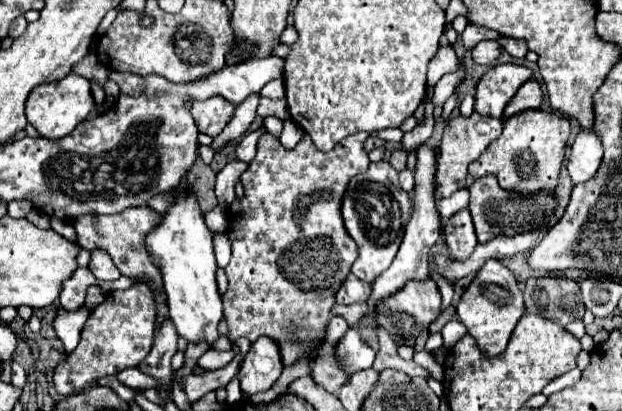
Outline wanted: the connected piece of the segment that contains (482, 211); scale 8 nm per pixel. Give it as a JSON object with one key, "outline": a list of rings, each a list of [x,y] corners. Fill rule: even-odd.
{"outline":[[[487,175],[481,179],[475,179],[475,183],[469,187],[471,201],[469,211],[473,215],[475,231],[479,243],[485,243],[487,239],[493,239],[495,235],[519,235],[533,229],[549,229],[555,221],[555,209],[557,209],[557,197],[549,191],[539,193],[515,193],[515,191],[503,191],[497,183],[495,175]]]}

